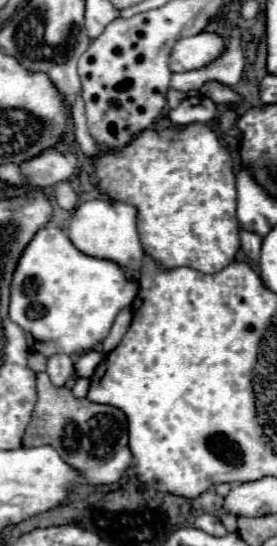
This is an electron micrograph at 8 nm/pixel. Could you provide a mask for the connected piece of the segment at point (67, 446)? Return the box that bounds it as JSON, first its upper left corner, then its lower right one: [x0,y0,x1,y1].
[22,373,132,485]

